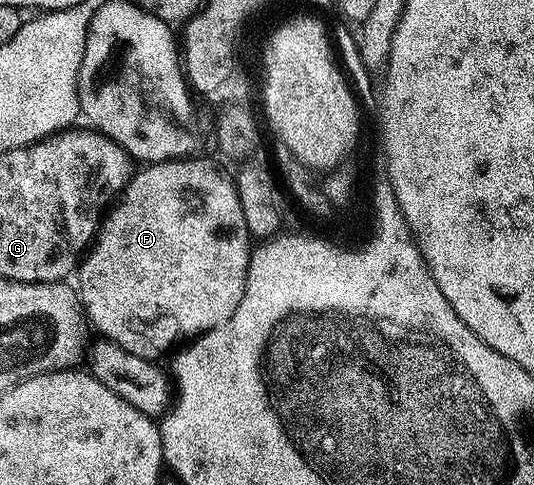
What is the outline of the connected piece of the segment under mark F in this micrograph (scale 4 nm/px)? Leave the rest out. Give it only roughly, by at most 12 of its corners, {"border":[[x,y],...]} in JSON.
{"border":[[137,169],[78,266],[134,356],[221,326],[248,279],[236,183]]}

